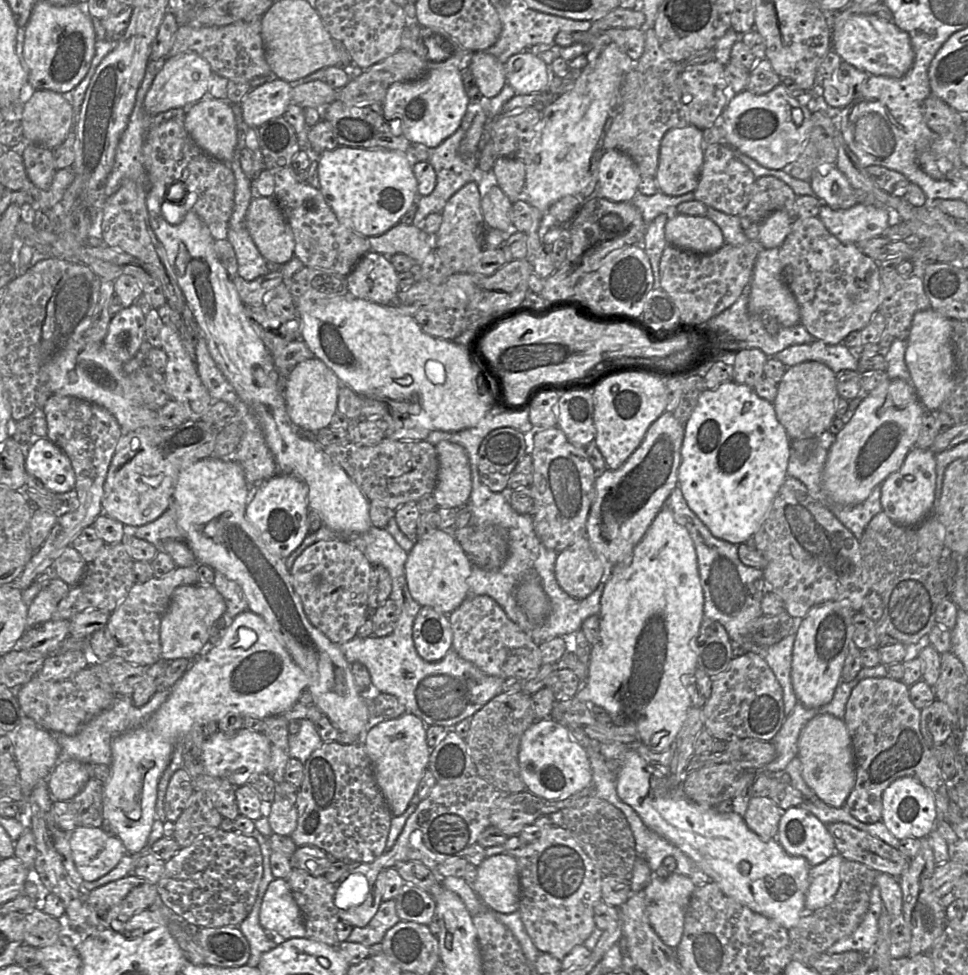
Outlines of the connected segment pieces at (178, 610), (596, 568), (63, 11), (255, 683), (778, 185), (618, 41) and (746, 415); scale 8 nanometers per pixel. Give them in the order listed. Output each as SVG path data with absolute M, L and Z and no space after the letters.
M214 585L178 587L173 592L169 607L161 621L161 659L173 661L181 658L198 658L209 639L213 624L223 616L225 610L225 601Z
M586 537L558 553L555 577L561 589L575 599L585 599L601 582L605 567Z
M39 1L22 33L21 57L32 90L51 90L64 94L72 91L86 76L96 48L95 29L91 16L86 12L86 4L57 6Z
M245 611L239 614L232 624L228 627L225 635L220 643L212 648L206 655L198 658L198 660L190 665L183 677L170 689L170 695L166 701L155 711L142 725L139 727L126 731L116 738L111 743L112 761L109 765L109 776L103 783L102 807L103 817L106 824L113 828L114 835L118 837L123 843L126 853L135 854L142 851L148 842L148 837L152 830L152 825L156 819L156 801L157 788L159 780L170 763L173 751L178 741L186 735L195 726L204 726L209 722L218 722L227 714L239 714L242 717L254 717L265 719L275 715L281 715L291 708L296 702L300 693L307 688L307 678L303 671L295 664L288 652L276 639L269 626L265 621L251 611Z
M772 176L756 178L751 198L738 215L740 224L749 240L758 240L762 222L775 211L785 211L792 219L797 218L797 195L783 181Z
M609 29L594 33L592 48L586 53L589 62L595 61L601 50L609 43L615 43L632 61L637 62L643 54L645 34L642 29Z
M734 381L705 389L699 396L690 418L684 425L681 463L677 481L690 510L717 539L735 545L752 540L770 512L787 478L791 439L777 419L773 403L760 398L747 385Z

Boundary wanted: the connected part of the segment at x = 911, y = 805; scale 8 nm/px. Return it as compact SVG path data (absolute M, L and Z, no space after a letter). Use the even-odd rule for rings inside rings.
M902 777L883 792L882 819L890 833L902 841L908 838L924 839L936 829L936 804L933 795L918 780Z

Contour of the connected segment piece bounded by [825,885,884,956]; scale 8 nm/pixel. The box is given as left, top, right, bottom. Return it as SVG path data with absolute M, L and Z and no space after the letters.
M875 885L871 891L869 909L858 928L852 935L833 944L825 953L836 955L858 951L866 956L870 955L878 940L878 921L883 910L880 889Z

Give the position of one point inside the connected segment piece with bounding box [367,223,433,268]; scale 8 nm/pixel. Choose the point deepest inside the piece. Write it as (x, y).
(410, 240)

